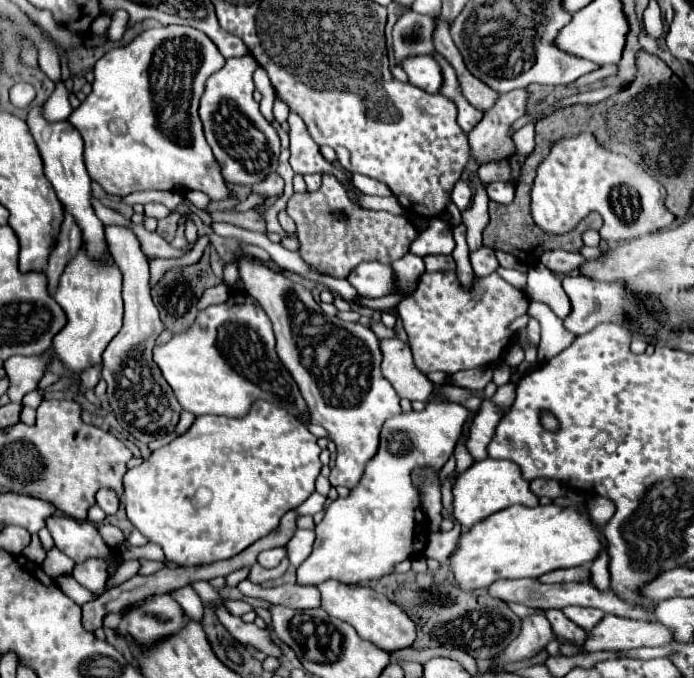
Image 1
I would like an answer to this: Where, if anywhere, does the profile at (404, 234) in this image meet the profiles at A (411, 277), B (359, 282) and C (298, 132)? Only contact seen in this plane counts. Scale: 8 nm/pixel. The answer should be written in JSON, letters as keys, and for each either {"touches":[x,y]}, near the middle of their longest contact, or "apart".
{"A":{"touches":[399,258]},"B":{"touches":[366,261]},"C":{"touches":[343,188]}}

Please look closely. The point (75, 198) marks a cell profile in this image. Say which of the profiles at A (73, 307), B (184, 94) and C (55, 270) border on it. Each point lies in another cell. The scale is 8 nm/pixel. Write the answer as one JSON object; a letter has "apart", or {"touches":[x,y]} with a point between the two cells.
{"A":{"touches":[91,256]},"B":{"touches":[82,148]},"C":{"touches":[77,224]}}

